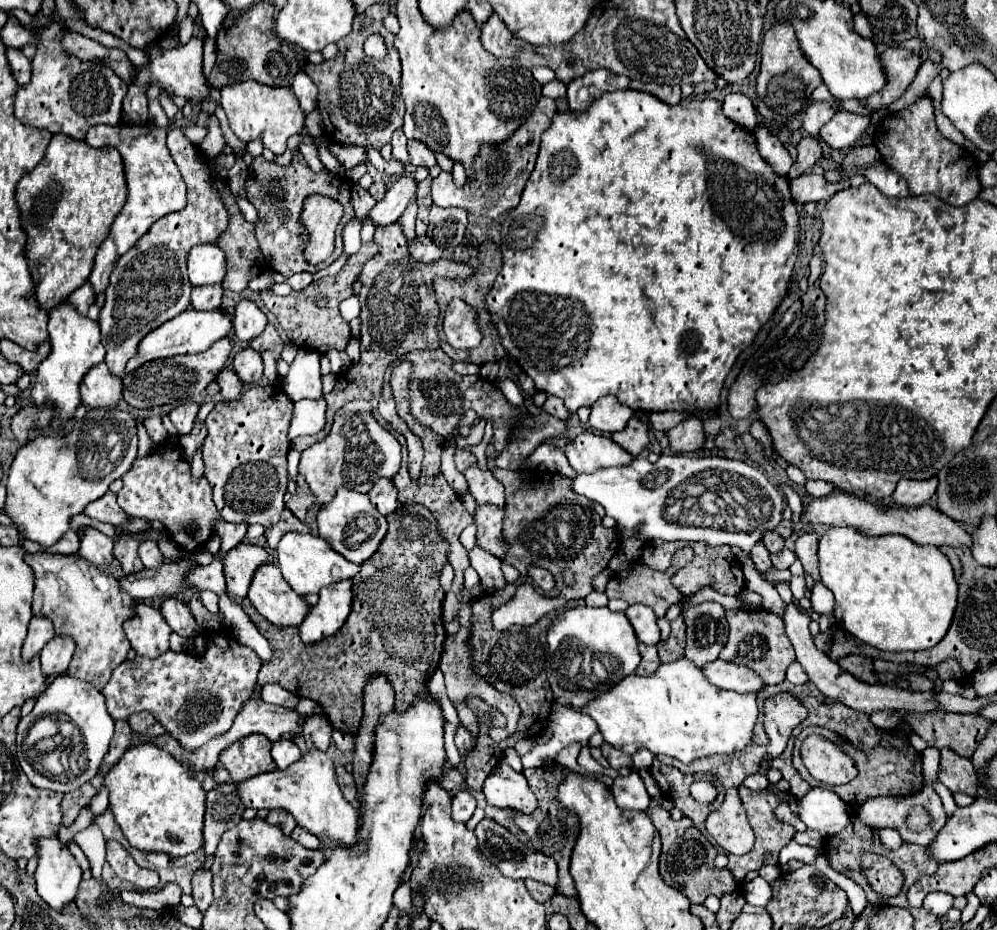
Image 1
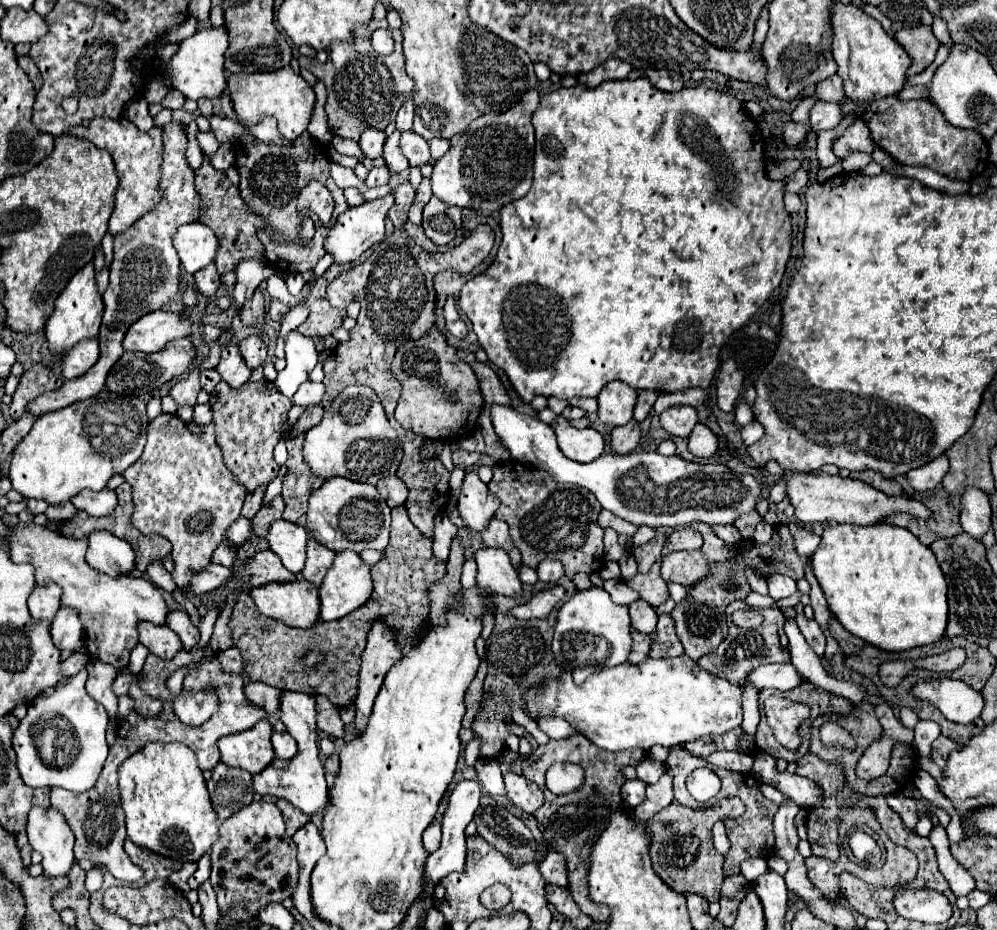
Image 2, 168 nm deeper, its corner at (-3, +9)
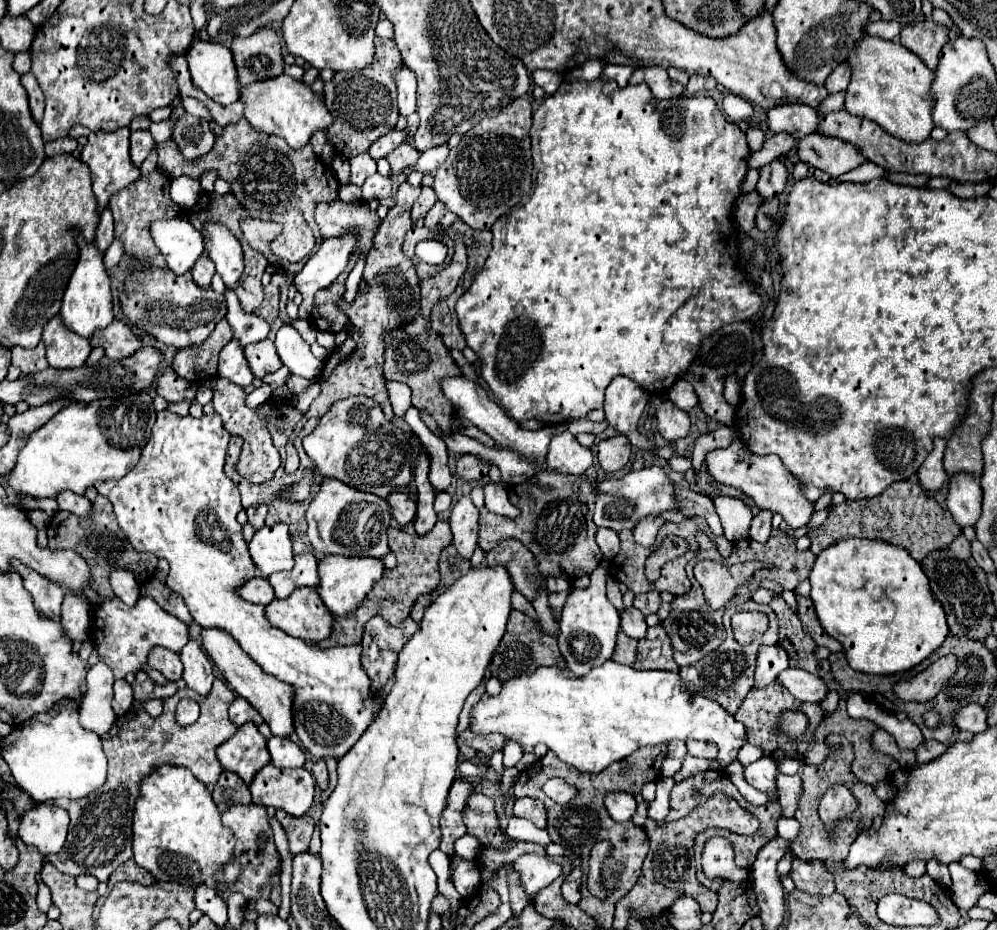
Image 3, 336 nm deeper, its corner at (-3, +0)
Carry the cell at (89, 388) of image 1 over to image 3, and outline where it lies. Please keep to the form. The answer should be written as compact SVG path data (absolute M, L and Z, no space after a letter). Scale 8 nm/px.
M60 313L52 321L48 321L48 325L44 325L42 339L46 343L48 363L50 367L56 367L56 369L80 367L84 365L86 357L92 351L88 345L88 339L64 329L60 321Z

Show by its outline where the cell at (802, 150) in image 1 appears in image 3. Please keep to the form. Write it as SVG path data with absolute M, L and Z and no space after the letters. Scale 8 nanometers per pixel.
M778 133L778 135L772 135L764 141L762 149L752 153L752 157L748 159L748 167L754 167L754 169L760 169L764 165L768 165L770 161L774 159L780 159L784 157L792 147L796 145L794 137L790 133Z

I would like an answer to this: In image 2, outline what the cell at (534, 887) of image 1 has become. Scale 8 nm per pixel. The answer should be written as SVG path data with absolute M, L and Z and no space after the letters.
M549 848L548 858L544 858L538 868L546 884L556 884L556 886L568 886L568 876L566 876L566 862L560 852L554 852Z

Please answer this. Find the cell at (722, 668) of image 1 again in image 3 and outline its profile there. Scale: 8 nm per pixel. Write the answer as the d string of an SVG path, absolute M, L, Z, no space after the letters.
M786 669L778 675L776 681L786 687L798 701L820 703L828 693L828 687L820 677L802 669Z

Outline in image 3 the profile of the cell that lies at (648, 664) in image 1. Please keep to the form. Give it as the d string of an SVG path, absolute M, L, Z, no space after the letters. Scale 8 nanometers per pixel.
M622 631L618 633L618 641L616 641L616 653L612 655L612 661L622 663L622 665L632 665L636 659L636 639L630 639L628 635L624 635Z

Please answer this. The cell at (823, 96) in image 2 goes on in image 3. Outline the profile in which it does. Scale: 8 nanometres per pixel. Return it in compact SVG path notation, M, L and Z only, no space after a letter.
M840 63L830 75L828 75L828 81L824 83L828 93L838 93L838 91L844 91L850 83L850 65L848 63Z

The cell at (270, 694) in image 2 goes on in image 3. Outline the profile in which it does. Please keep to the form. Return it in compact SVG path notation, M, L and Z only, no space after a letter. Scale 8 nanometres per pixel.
M242 697L234 699L234 703L228 709L228 715L234 725L244 725L248 721L252 721L254 725L262 725L260 713L256 713L256 709L252 709L252 705L248 705L248 701Z

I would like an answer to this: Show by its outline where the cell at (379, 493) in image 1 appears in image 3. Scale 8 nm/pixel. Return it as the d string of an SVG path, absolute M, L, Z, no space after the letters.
M394 491L388 495L388 505L394 521L400 527L406 527L416 517L416 503L402 491Z

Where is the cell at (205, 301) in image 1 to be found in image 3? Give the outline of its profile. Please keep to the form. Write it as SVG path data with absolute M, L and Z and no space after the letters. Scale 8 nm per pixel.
M202 255L200 261L196 261L196 265L192 267L190 273L192 273L194 281L196 281L200 287L208 287L214 271L216 271L216 269L214 269L214 263L212 263L206 255Z

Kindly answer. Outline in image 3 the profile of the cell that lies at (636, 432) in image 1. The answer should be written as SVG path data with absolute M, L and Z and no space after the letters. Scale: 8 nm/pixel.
M616 435L598 443L598 463L604 471L616 473L630 459L630 441L626 435Z

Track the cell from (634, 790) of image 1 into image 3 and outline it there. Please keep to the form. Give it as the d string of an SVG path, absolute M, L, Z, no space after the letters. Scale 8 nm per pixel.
M608 793L608 797L604 797L604 805L608 815L620 823L628 821L636 811L636 801L630 793Z

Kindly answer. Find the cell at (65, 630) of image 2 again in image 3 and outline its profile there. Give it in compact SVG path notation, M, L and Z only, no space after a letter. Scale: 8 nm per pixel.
M66 593L62 603L62 627L66 631L66 637L72 641L86 641L90 637L92 627L92 605L84 595Z

